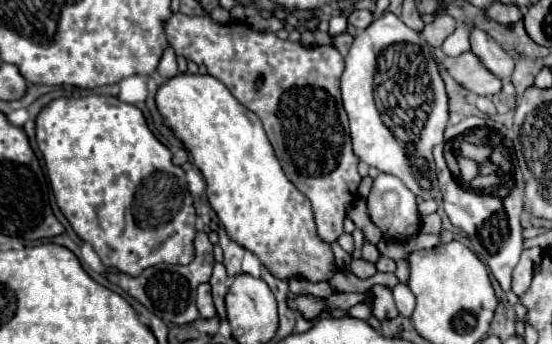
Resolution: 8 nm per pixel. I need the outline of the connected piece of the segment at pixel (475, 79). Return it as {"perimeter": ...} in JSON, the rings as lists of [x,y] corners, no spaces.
{"perimeter":[[[435,49],[435,61],[441,63],[459,85],[463,85],[465,89],[477,95],[491,97],[499,93],[503,87],[503,81],[497,79],[497,75],[493,75],[491,71],[485,71],[485,67],[481,67],[479,59],[471,51],[459,57],[447,57],[441,49]]]}

